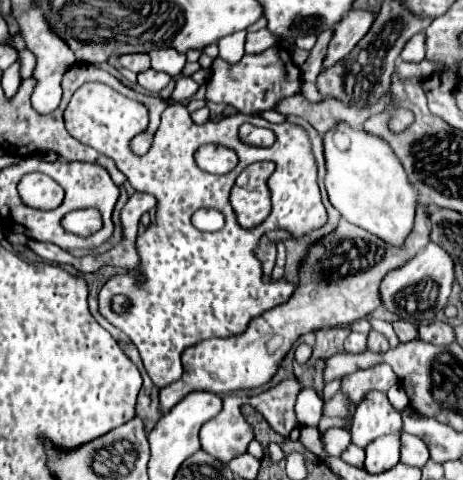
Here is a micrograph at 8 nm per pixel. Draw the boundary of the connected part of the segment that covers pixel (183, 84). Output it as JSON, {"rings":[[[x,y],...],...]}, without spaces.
{"rings":[[[180,77],[176,80],[172,98],[176,101],[183,101],[191,98],[198,89],[199,84],[197,84],[191,77]]]}

